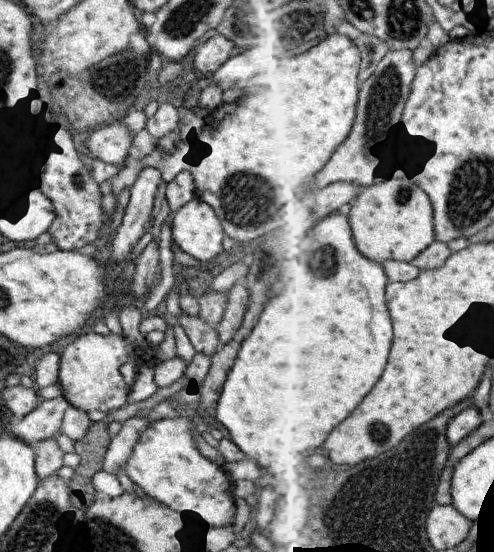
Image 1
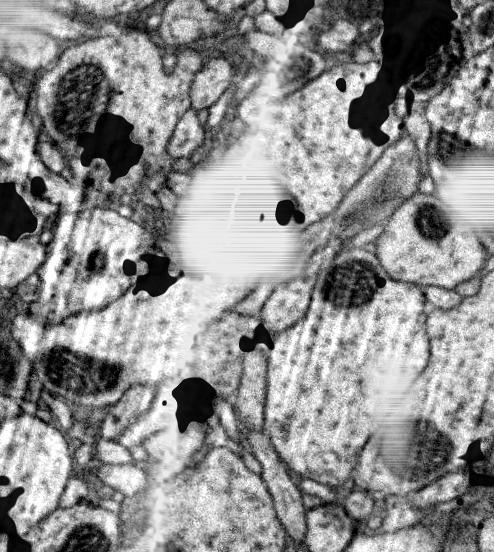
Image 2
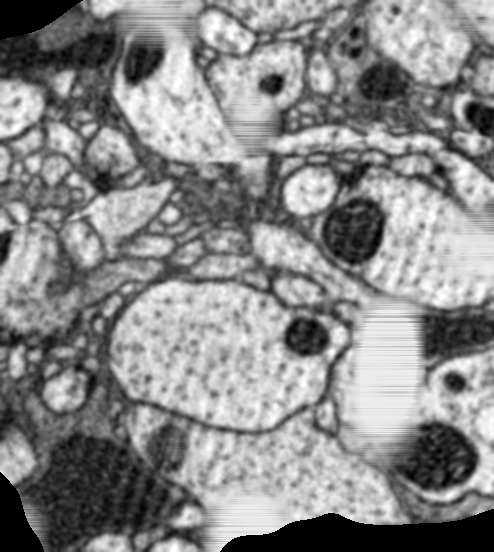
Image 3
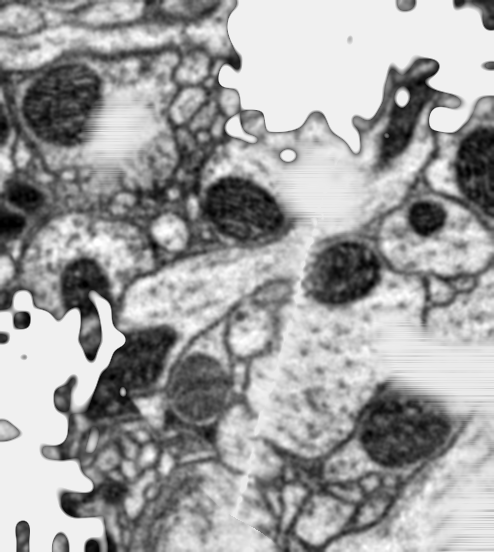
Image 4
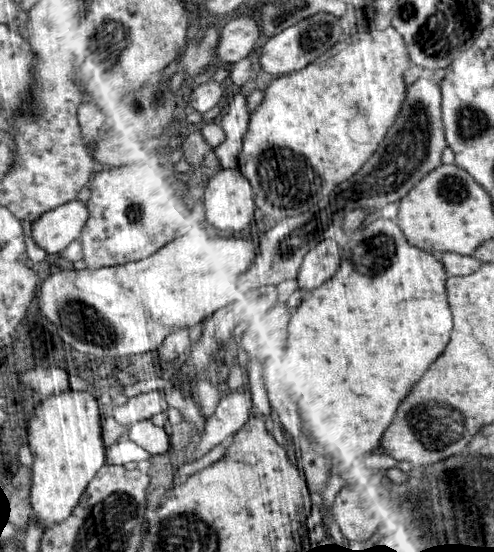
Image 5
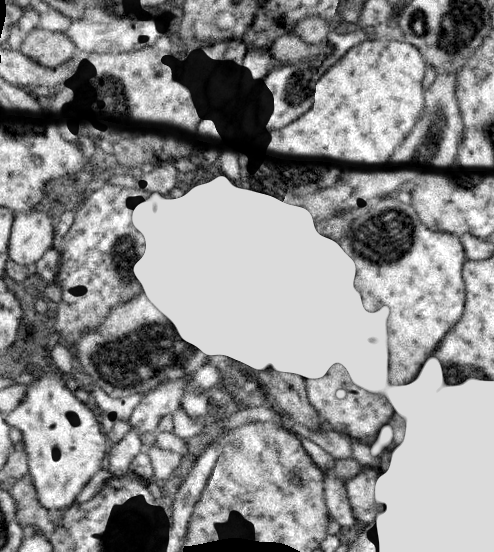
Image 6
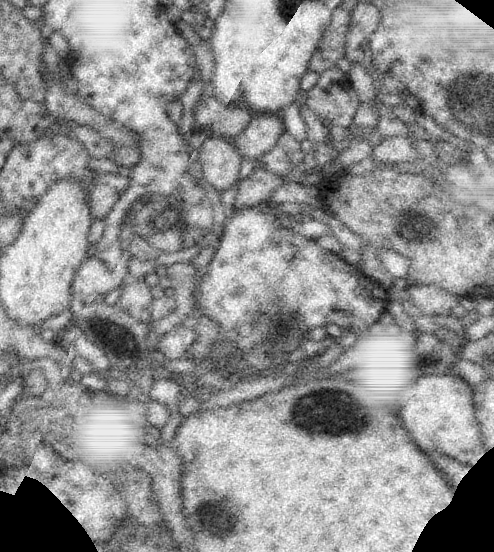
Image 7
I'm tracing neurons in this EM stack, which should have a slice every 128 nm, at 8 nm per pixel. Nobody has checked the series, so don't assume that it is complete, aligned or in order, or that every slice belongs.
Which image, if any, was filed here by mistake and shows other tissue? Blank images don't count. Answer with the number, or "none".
7

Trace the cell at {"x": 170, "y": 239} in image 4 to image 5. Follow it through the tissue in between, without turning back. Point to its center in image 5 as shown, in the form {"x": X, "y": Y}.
{"x": 230, "y": 203}

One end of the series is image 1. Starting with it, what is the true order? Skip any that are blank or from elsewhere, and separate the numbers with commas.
1, 3, 5, 2, 6, 4

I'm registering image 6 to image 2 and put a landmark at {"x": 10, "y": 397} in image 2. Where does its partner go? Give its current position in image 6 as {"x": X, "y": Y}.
{"x": 44, "y": 383}

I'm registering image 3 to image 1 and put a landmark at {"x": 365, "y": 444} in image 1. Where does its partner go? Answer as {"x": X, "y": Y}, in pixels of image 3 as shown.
{"x": 152, "y": 446}

